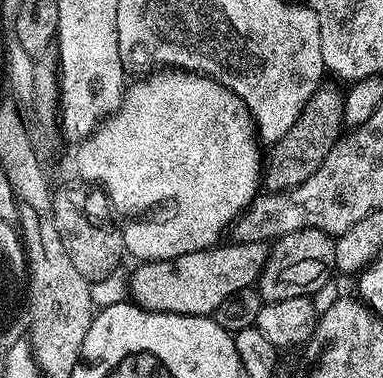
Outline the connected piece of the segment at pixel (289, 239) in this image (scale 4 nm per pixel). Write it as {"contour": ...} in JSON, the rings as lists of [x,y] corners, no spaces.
{"contour":[[[301,229],[270,244],[271,252],[257,284],[266,302],[285,301],[285,297],[313,296],[321,285],[333,279],[335,271],[335,239],[321,229]]]}

